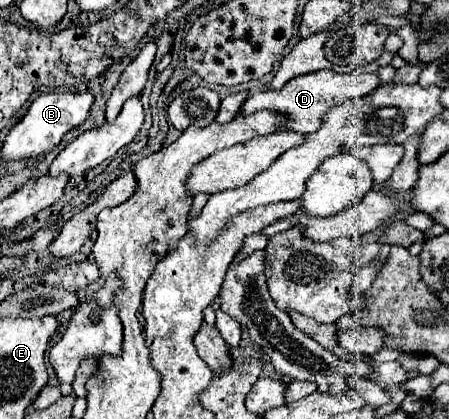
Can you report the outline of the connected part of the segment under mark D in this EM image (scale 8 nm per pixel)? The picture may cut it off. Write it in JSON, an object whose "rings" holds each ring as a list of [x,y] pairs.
{"rings":[[[318,70],[318,72],[310,72],[306,76],[298,76],[290,82],[286,82],[282,90],[262,90],[260,94],[250,96],[244,102],[242,112],[248,114],[248,112],[258,112],[258,110],[280,110],[288,116],[286,130],[292,130],[298,134],[308,134],[308,132],[316,132],[316,128],[320,128],[324,110],[328,110],[328,106],[334,106],[336,102],[344,102],[348,98],[358,98],[358,96],[370,94],[378,86],[380,86],[378,74],[366,74],[362,70],[350,70],[344,74],[334,72],[334,70]]]}

